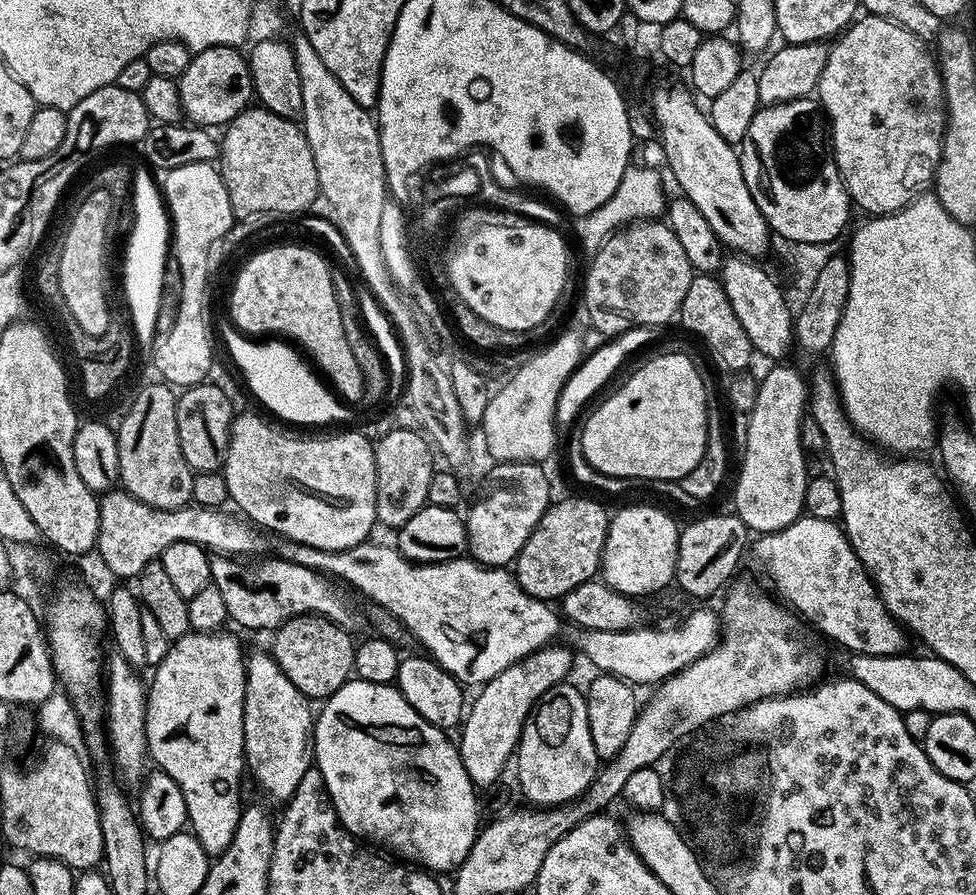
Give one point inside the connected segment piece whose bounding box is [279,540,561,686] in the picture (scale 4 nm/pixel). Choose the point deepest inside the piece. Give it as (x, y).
(477, 620)

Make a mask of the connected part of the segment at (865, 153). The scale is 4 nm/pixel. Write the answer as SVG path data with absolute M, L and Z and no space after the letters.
M863 15L859 17L844 33L839 37L829 49L829 54L825 68L819 78L816 94L828 119L830 127L830 147L839 168L840 177L847 187L849 199L860 209L868 212L867 215L891 215L893 212L901 210L906 204L915 199L917 192L922 186L933 181L935 172L938 169L940 155L942 153L942 141L945 133L945 101L944 86L942 84L942 74L939 63L935 55L930 52L931 47L918 38L916 34L904 29L901 25L874 15Z

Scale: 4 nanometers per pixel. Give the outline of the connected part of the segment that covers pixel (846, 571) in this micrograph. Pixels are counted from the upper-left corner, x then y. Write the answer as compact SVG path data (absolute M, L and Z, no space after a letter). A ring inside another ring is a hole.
M804 514L788 527L759 535L755 540L750 552L768 570L776 586L776 594L801 617L806 616L818 624L830 639L848 648L847 651L851 653L864 655L893 656L905 649L903 627L881 601L867 568L858 558L843 527L837 521Z

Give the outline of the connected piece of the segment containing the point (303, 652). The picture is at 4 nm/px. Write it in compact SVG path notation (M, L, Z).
M309 614L292 616L275 629L270 654L278 662L282 674L298 686L309 701L323 702L333 696L353 675L356 644L347 627L338 625L324 616Z

